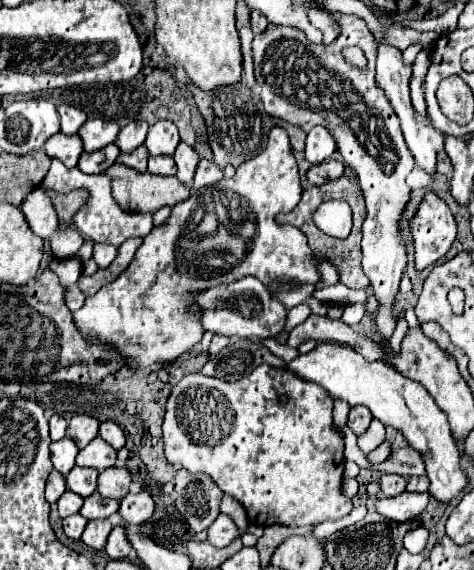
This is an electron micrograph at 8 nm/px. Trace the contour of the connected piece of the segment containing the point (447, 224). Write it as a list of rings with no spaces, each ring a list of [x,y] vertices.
[[[428,192],[410,222],[416,248],[416,270],[438,262],[456,238],[456,222],[446,206],[434,192]]]

